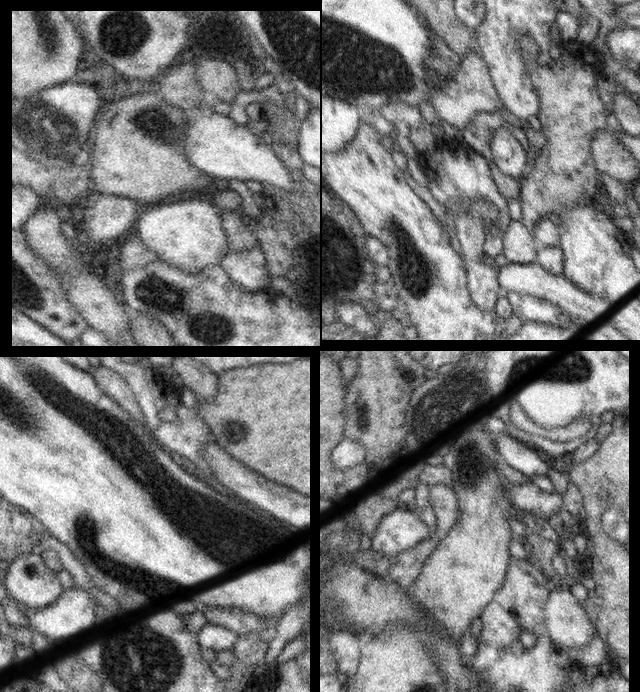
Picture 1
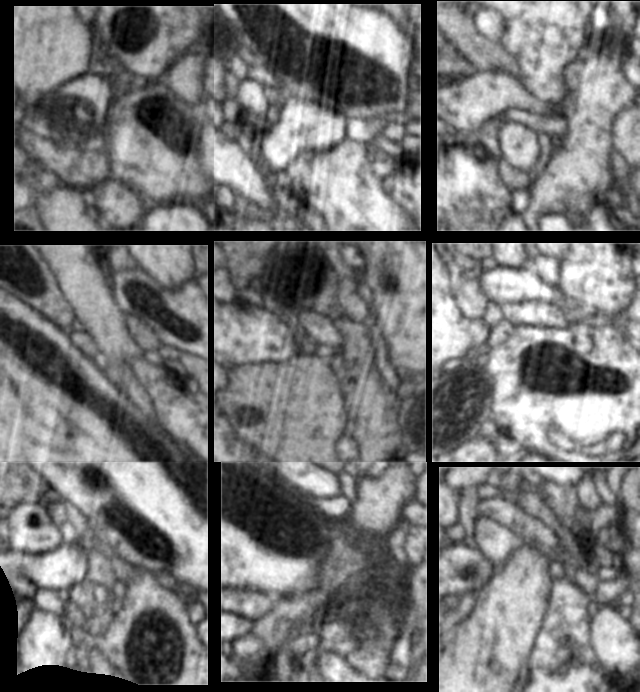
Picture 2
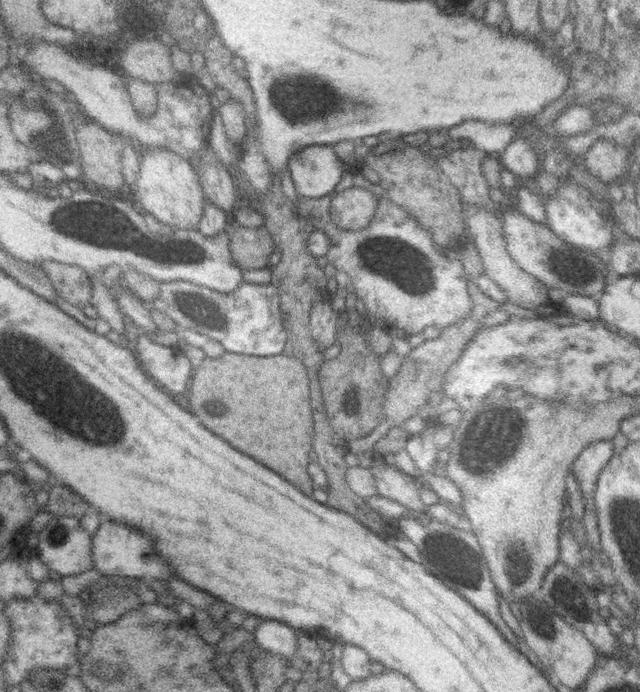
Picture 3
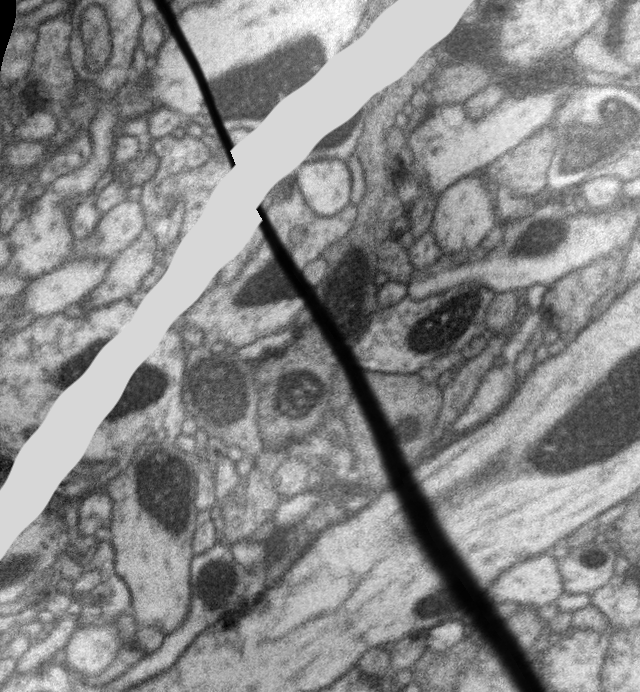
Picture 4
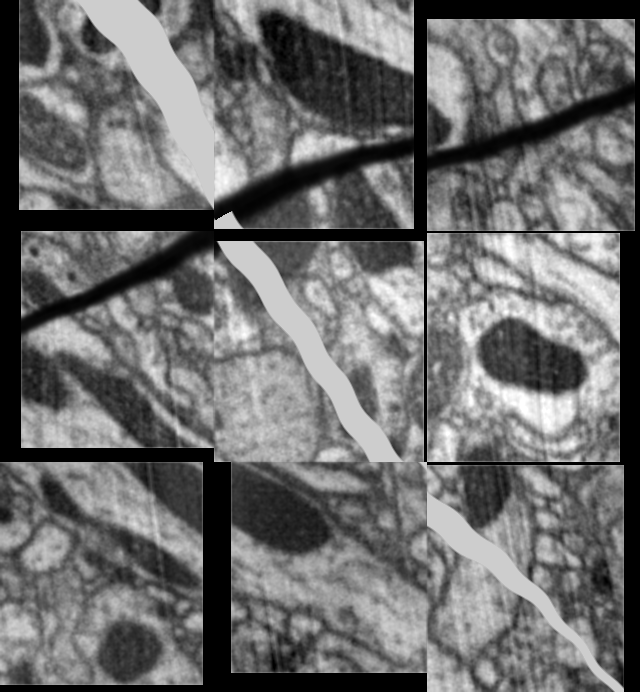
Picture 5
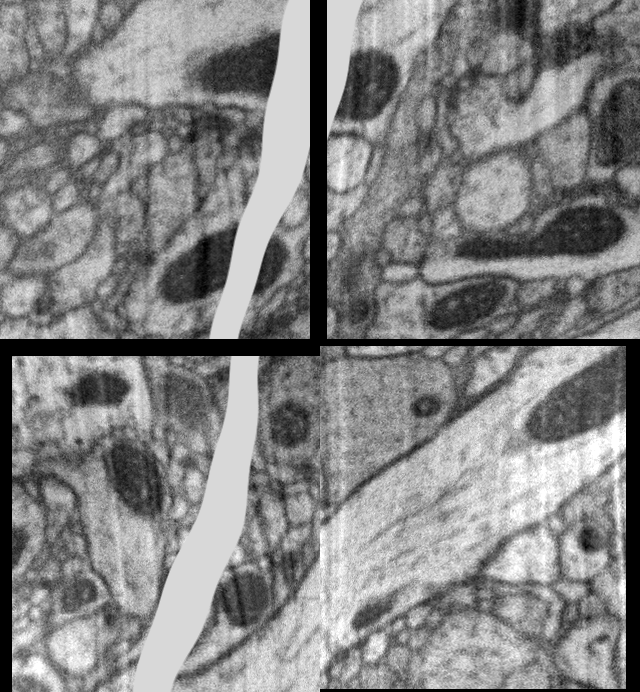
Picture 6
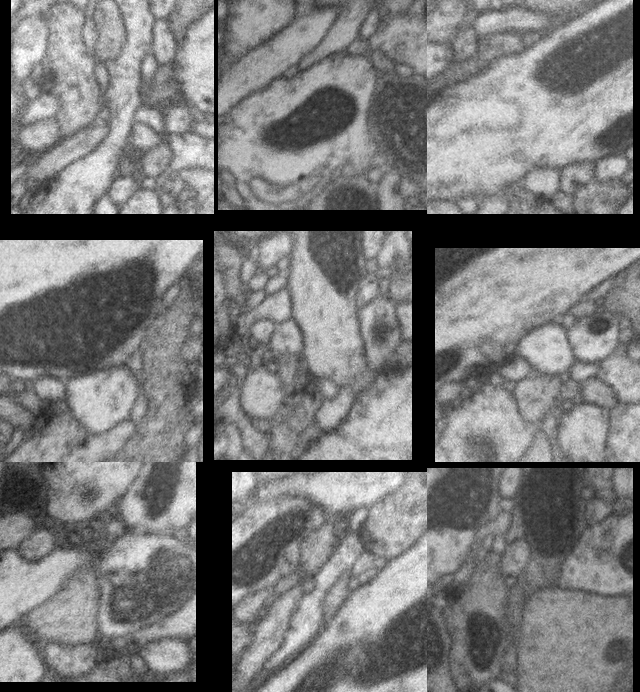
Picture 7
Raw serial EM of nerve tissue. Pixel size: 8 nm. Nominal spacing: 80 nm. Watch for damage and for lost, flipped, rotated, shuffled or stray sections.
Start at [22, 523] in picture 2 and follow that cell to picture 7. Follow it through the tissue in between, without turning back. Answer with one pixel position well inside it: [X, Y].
[592, 339]

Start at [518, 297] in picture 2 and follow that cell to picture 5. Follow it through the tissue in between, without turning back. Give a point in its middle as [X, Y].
[601, 297]

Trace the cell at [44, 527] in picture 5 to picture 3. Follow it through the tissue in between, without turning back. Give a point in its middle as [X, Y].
[122, 552]

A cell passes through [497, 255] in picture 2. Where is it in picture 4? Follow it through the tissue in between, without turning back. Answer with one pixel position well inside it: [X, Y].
[121, 225]

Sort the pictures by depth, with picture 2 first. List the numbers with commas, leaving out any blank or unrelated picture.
2, 1, 5, 7, 4, 6, 3

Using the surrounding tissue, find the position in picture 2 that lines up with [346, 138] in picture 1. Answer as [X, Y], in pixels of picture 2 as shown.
[331, 154]

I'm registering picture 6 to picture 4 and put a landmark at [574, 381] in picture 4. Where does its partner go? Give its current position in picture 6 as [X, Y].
[580, 357]

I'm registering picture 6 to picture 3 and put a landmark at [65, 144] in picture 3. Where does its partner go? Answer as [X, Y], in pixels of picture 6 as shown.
[607, 140]

